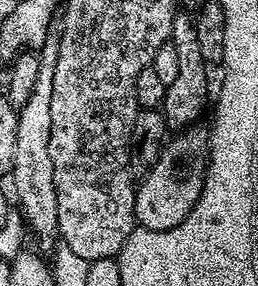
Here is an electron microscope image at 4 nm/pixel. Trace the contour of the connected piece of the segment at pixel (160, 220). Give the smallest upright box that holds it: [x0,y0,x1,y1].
[134,126,210,232]

